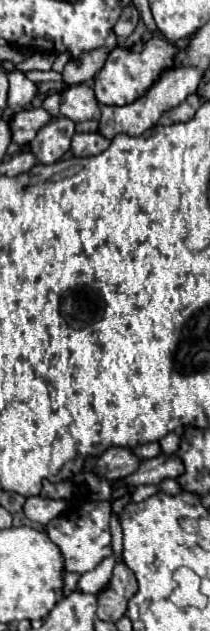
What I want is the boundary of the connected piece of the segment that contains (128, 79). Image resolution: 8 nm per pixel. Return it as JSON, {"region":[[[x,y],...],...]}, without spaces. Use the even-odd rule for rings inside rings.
{"region":[[[151,38],[145,44],[143,52],[133,52],[131,48],[121,48],[121,46],[113,48],[103,68],[95,74],[93,90],[97,102],[105,106],[125,106],[135,102],[159,80],[159,76],[165,70],[169,70],[175,64],[175,54],[177,54],[177,46],[165,38]]]}

